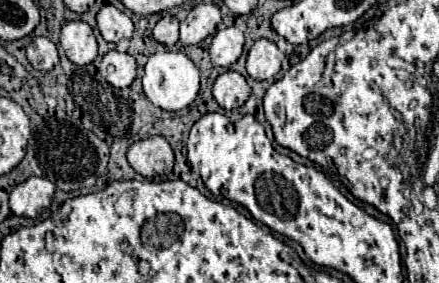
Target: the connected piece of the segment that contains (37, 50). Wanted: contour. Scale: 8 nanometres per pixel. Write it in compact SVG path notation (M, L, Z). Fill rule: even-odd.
M35 37L27 45L27 59L29 59L29 63L35 69L39 69L39 71L51 71L59 63L57 47L47 37Z

